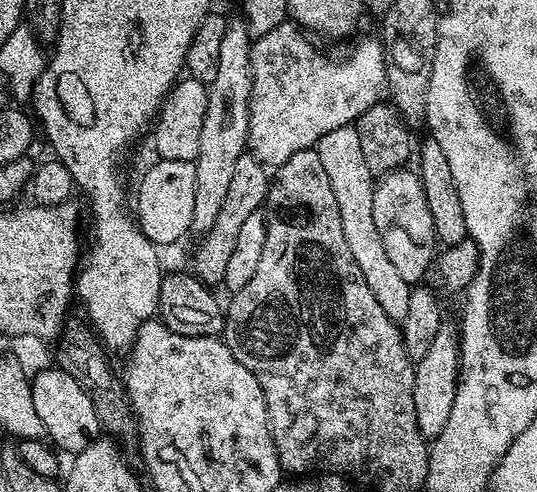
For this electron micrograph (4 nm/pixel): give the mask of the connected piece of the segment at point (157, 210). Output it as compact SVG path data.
M157 160L144 173L140 186L136 189L136 209L134 205L134 217L138 222L141 233L150 239L153 245L163 247L172 245L179 237L189 236L192 228L192 216L194 215L194 183L196 182L196 167L190 161L162 161Z

